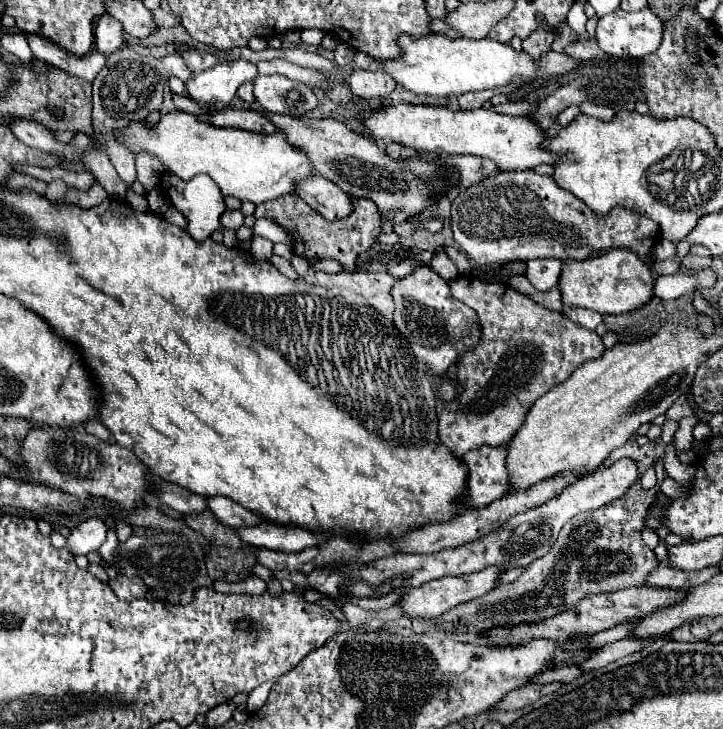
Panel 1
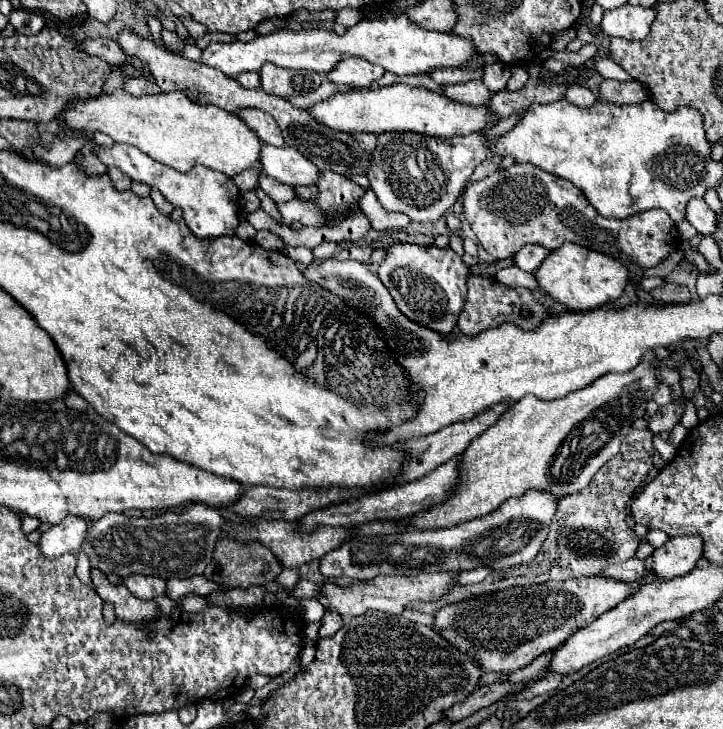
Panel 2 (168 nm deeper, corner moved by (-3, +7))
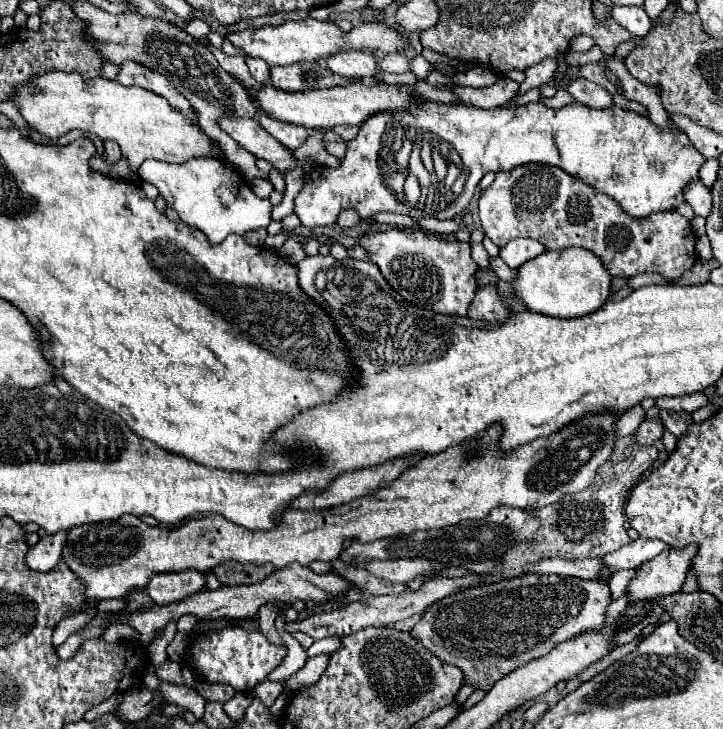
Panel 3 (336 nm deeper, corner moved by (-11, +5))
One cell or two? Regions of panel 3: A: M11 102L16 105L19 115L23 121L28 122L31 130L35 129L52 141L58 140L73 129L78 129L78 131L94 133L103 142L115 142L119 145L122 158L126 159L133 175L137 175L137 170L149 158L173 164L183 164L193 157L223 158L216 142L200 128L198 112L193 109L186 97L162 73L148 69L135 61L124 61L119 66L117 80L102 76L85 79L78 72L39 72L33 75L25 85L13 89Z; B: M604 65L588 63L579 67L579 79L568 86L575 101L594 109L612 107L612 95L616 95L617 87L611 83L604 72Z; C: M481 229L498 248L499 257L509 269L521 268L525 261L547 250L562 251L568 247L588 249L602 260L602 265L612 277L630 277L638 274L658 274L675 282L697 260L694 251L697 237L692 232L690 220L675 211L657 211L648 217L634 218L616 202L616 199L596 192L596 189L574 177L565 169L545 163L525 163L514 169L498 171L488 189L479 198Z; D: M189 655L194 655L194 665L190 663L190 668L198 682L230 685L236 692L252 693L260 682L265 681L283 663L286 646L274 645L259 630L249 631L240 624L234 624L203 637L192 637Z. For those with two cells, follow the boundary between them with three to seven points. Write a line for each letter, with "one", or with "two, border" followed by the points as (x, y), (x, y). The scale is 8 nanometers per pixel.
A: two, border (116, 81), (125, 85), (140, 86), (159, 94), (172, 107), (198, 126)
B: two, border (579, 78), (592, 80), (612, 94)
C: two, border (500, 248), (512, 238), (528, 236), (537, 240), (546, 250)
D: one

